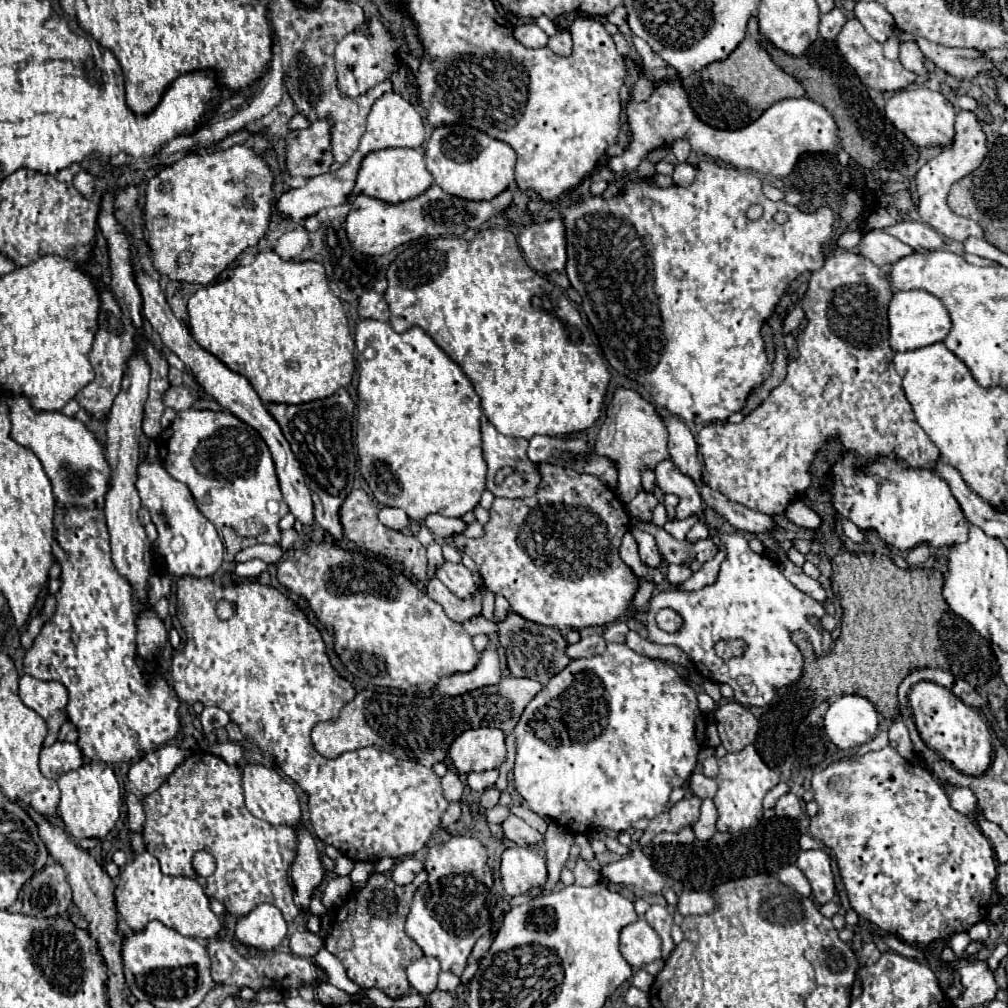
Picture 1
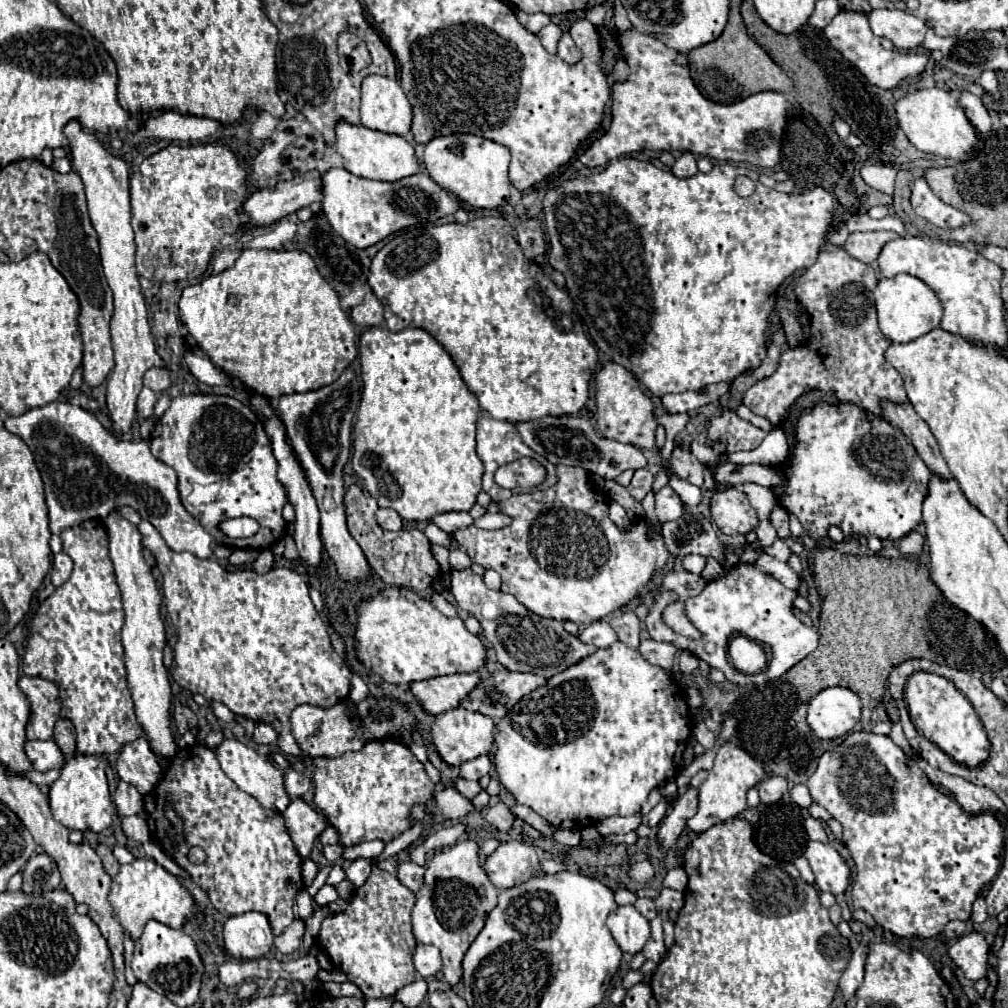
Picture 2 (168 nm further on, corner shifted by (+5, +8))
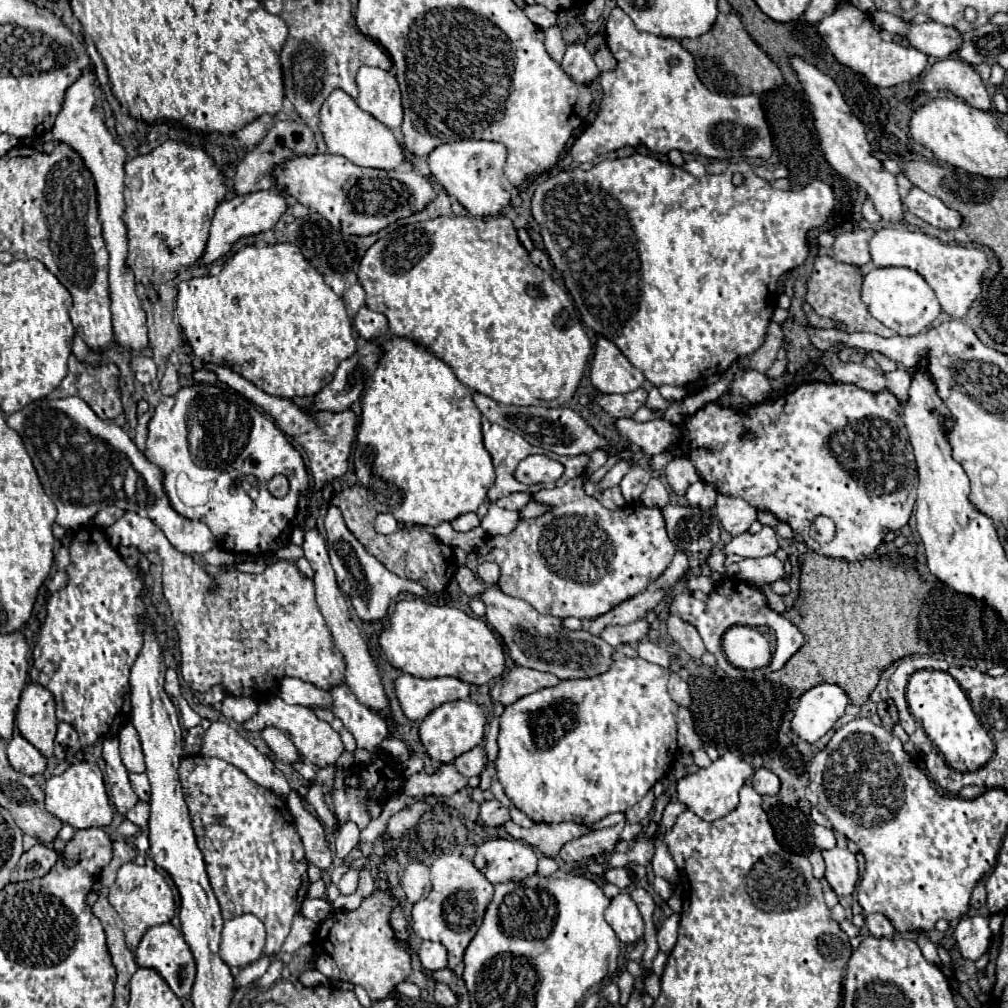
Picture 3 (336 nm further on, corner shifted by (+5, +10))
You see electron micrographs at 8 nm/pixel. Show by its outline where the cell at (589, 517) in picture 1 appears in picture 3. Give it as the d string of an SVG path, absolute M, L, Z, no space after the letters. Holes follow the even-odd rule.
M581 477L571 479L563 487L541 489L533 497L553 509L535 519L521 519L517 529L509 535L487 537L485 545L477 549L477 557L479 563L493 561L499 565L503 573L503 585L499 585L499 589L503 593L531 603L543 615L559 619L595 619L617 607L617 603L645 591L645 587L649 587L649 583L667 569L675 555L675 545L667 537L665 521L657 507L629 503L623 511L609 511L597 499L587 497Z

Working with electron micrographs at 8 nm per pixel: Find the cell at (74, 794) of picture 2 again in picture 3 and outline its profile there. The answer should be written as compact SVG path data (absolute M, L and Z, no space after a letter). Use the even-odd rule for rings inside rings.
M77 763L71 765L63 775L49 777L45 783L45 805L51 815L69 823L75 829L89 827L105 827L113 819L113 809L109 805L109 797L103 785L103 773L93 763Z

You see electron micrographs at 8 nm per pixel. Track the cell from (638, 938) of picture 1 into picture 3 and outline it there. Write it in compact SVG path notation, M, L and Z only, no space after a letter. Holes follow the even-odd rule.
M619 893L611 899L611 905L605 911L605 921L617 933L619 941L627 945L643 937L643 919L629 893Z

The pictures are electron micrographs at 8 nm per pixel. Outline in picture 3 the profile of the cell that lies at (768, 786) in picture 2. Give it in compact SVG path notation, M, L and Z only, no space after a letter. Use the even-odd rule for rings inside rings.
M765 767L755 769L755 773L751 777L751 785L759 795L775 795L775 793L779 793L779 777L773 771L765 769Z

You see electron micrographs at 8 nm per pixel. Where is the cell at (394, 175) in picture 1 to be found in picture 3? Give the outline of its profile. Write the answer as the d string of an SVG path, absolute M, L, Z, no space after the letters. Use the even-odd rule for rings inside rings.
M341 89L333 91L325 99L325 103L321 105L319 129L323 133L323 139L325 139L329 153L343 155L359 167L375 167L375 169L387 169L389 171L389 169L399 167L405 161L401 143L397 141L393 131L389 127L385 127L381 121L377 121L371 113L359 109L355 99L349 97Z

